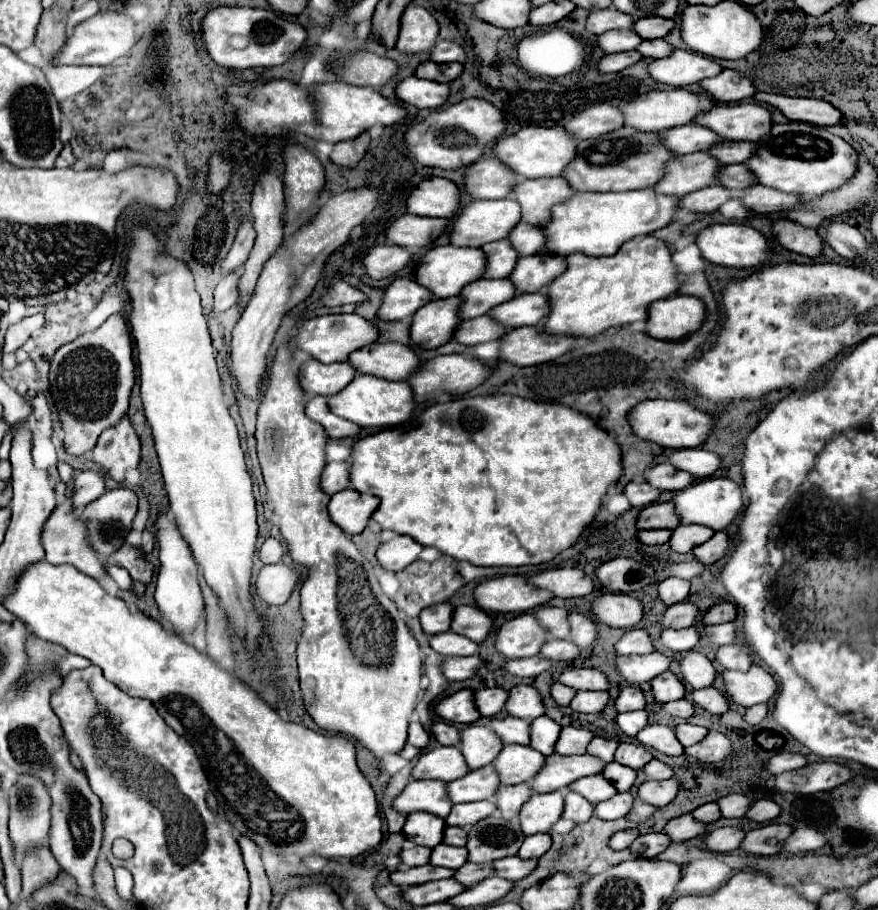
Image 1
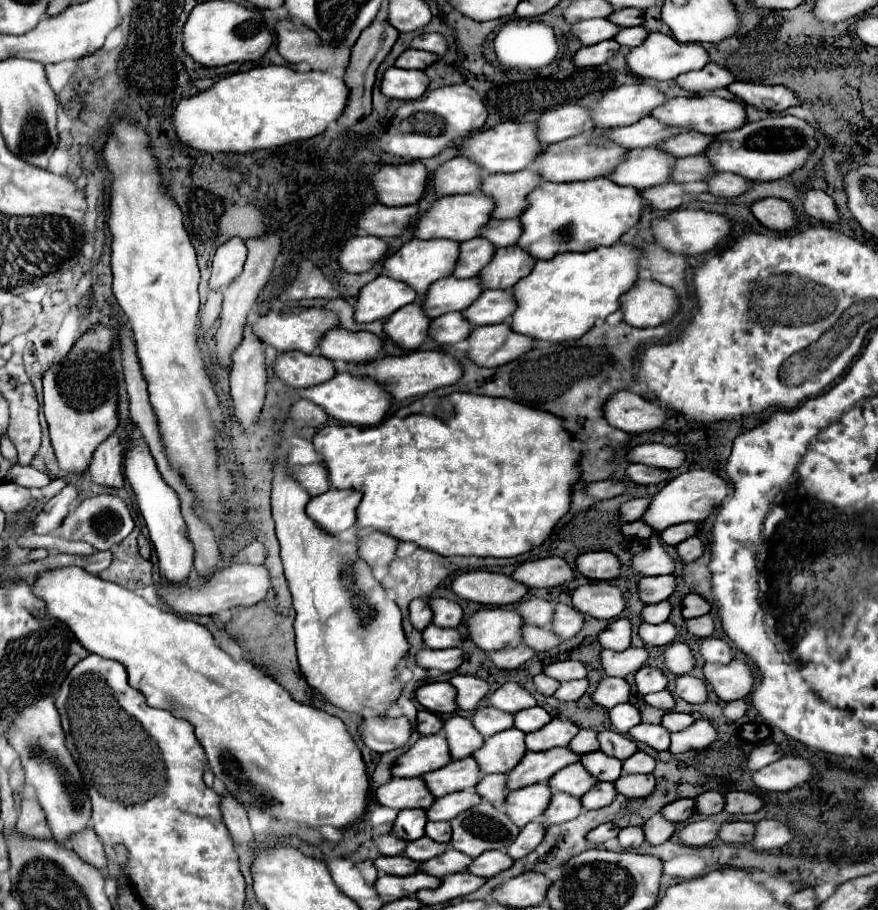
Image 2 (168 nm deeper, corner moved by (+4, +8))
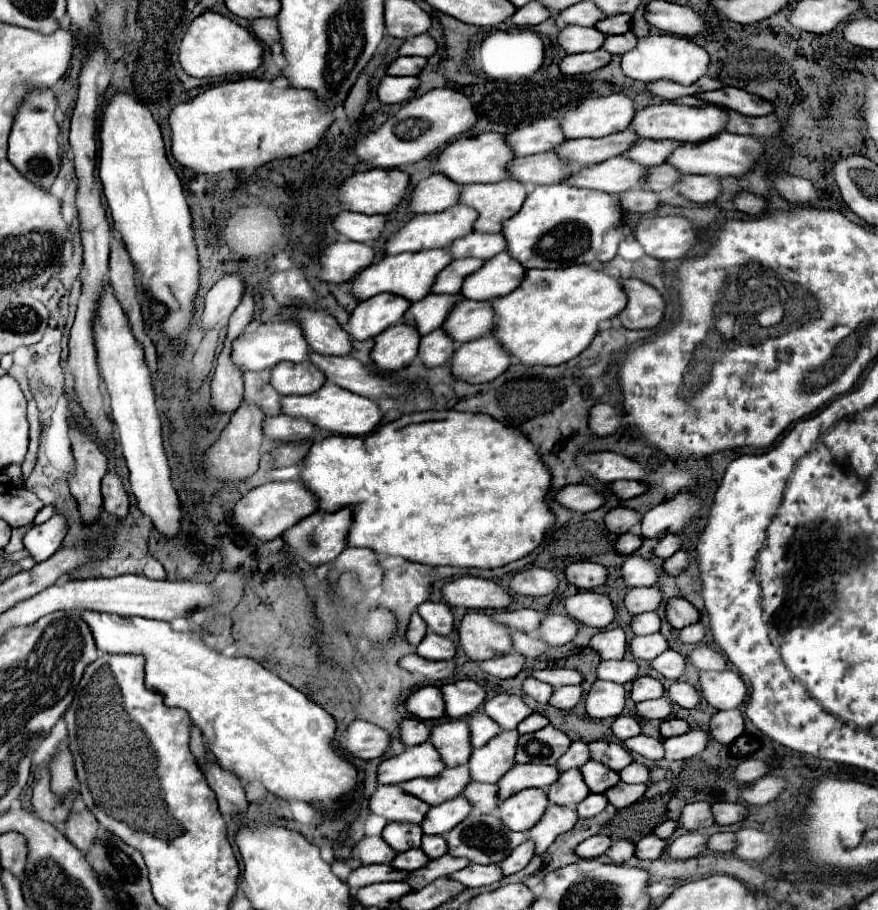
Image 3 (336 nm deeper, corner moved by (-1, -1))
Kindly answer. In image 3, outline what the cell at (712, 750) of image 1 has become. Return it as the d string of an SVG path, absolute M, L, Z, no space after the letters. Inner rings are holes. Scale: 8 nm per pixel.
M690 730L682 736L672 736L664 740L664 748L666 748L666 760L686 760L696 756L698 752L702 752L708 744L708 734L702 730Z

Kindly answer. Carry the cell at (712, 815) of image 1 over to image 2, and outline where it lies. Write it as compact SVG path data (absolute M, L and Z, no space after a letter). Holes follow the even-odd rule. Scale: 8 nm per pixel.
M679 799L679 801L673 801L665 809L661 809L661 813L663 813L665 819L669 819L673 823L687 821L695 813L695 799Z

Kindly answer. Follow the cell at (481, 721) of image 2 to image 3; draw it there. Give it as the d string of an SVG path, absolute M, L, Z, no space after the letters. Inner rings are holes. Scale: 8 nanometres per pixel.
M484 712L470 714L466 718L466 724L470 728L470 744L472 744L472 748L480 748L490 738L500 734L500 726L496 726L496 722L492 718L488 718Z

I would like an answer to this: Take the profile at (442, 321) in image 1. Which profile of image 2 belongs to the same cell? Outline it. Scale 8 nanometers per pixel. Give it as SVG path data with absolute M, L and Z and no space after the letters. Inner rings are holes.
M419 299L413 301L411 305L395 311L387 323L385 323L385 333L391 337L401 349L415 351L425 339L427 339L427 329L431 325L431 319L423 313L423 307L419 305Z

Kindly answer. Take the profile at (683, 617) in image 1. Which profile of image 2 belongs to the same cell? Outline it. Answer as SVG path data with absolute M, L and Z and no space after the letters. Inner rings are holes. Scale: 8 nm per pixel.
M663 601L663 603L655 603L655 605L645 605L643 609L643 621L645 623L665 623L671 615L671 603Z

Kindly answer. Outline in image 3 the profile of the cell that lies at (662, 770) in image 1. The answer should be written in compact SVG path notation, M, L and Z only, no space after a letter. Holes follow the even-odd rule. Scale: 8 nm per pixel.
M628 764L624 770L620 770L620 782L626 782L626 784L646 784L650 778L648 774L648 768L642 766L642 764Z

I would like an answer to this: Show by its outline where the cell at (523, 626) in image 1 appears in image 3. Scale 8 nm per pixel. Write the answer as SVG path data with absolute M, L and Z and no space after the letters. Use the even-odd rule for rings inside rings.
M468 612L458 626L458 638L464 654L476 662L512 652L510 628L494 622L488 614Z

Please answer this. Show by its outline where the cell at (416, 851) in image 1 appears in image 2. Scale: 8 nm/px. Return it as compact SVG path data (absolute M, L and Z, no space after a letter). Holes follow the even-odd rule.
M379 835L373 841L377 843L377 849L381 851L381 855L403 855L407 847L407 841L395 835Z

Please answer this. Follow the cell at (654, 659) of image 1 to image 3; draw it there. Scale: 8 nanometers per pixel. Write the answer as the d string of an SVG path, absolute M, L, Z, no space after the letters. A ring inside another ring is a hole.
M606 660L600 662L596 668L596 676L600 680L612 680L618 684L626 684L632 682L636 678L638 672L638 664L634 660Z

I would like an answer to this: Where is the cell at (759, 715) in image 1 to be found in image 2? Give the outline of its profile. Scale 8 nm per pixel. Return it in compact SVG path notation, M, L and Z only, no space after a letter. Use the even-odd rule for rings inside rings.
M743 699L727 703L727 705L725 705L725 709L723 709L723 715L725 715L725 717L727 717L729 721L735 721L735 719L741 719L741 717L743 717L745 713L747 713L747 703L745 703Z

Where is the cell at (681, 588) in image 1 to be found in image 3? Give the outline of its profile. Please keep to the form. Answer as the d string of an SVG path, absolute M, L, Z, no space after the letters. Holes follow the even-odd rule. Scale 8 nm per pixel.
M656 586L650 588L628 588L624 606L630 614L642 614L642 612L652 612L658 608L662 600L662 594Z

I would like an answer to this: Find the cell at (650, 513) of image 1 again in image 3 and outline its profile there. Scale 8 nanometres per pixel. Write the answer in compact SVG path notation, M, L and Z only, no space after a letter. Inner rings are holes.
M618 506L618 508L614 508L614 510L610 510L606 514L604 524L606 524L608 532L612 532L612 534L624 534L624 532L636 528L640 524L640 518L642 518L642 514L638 514L636 510Z

